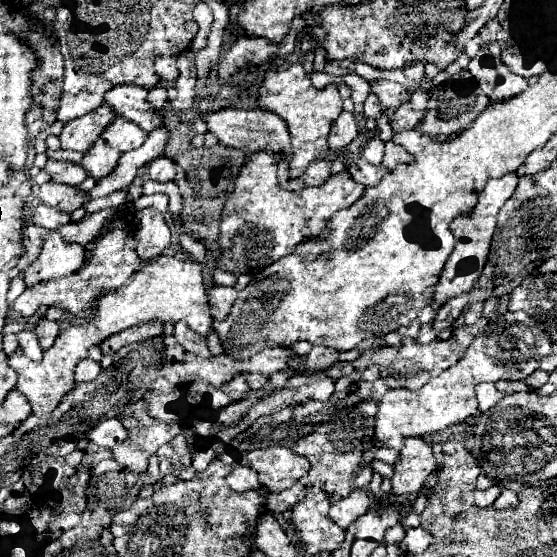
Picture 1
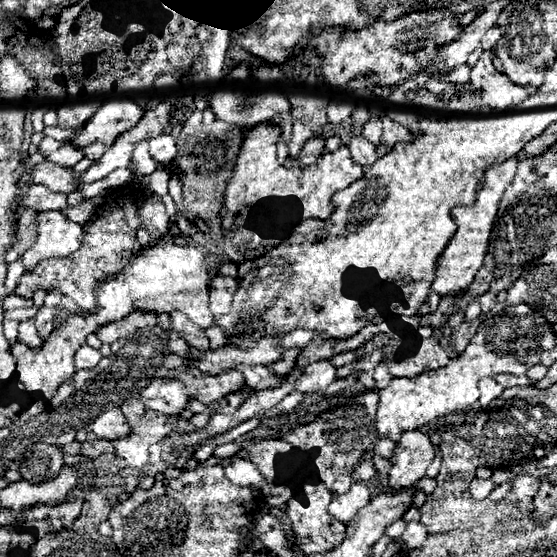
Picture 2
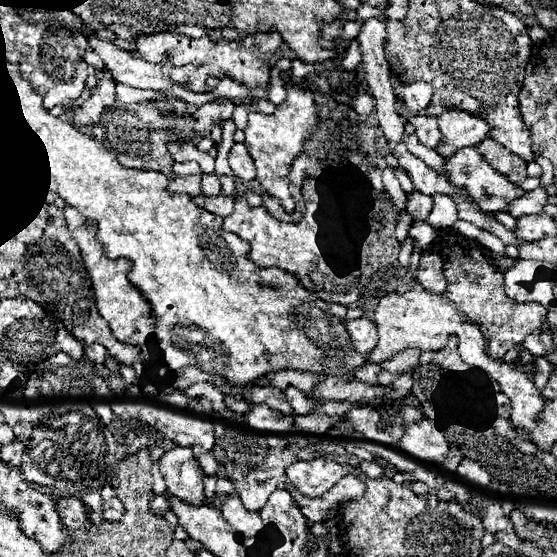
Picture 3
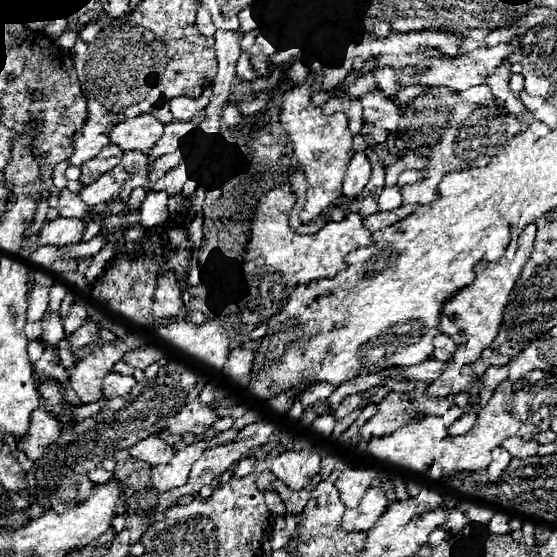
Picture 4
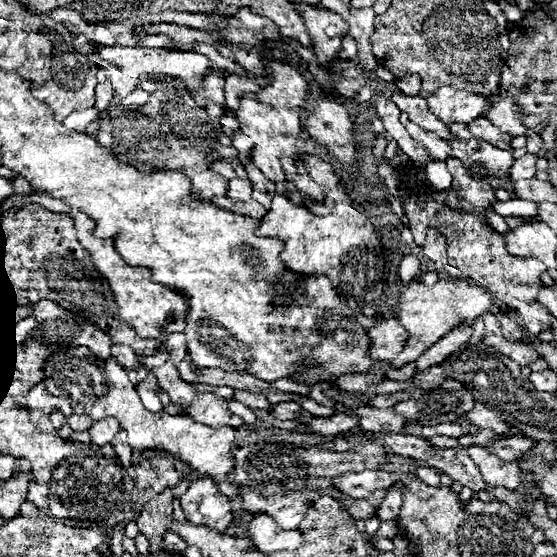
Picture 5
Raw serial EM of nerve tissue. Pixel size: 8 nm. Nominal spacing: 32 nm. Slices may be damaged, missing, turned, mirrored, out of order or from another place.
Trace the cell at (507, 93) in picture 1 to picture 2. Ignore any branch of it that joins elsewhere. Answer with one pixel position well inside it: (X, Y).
(496, 92)

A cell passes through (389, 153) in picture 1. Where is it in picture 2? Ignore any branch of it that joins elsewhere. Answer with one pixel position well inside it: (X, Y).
(393, 133)

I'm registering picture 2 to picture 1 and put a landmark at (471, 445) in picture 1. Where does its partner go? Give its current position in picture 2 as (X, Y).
(470, 437)

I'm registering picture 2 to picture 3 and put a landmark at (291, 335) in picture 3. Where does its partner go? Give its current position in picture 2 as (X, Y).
(294, 292)

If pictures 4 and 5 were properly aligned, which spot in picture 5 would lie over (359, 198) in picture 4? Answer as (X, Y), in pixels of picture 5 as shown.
(269, 184)

